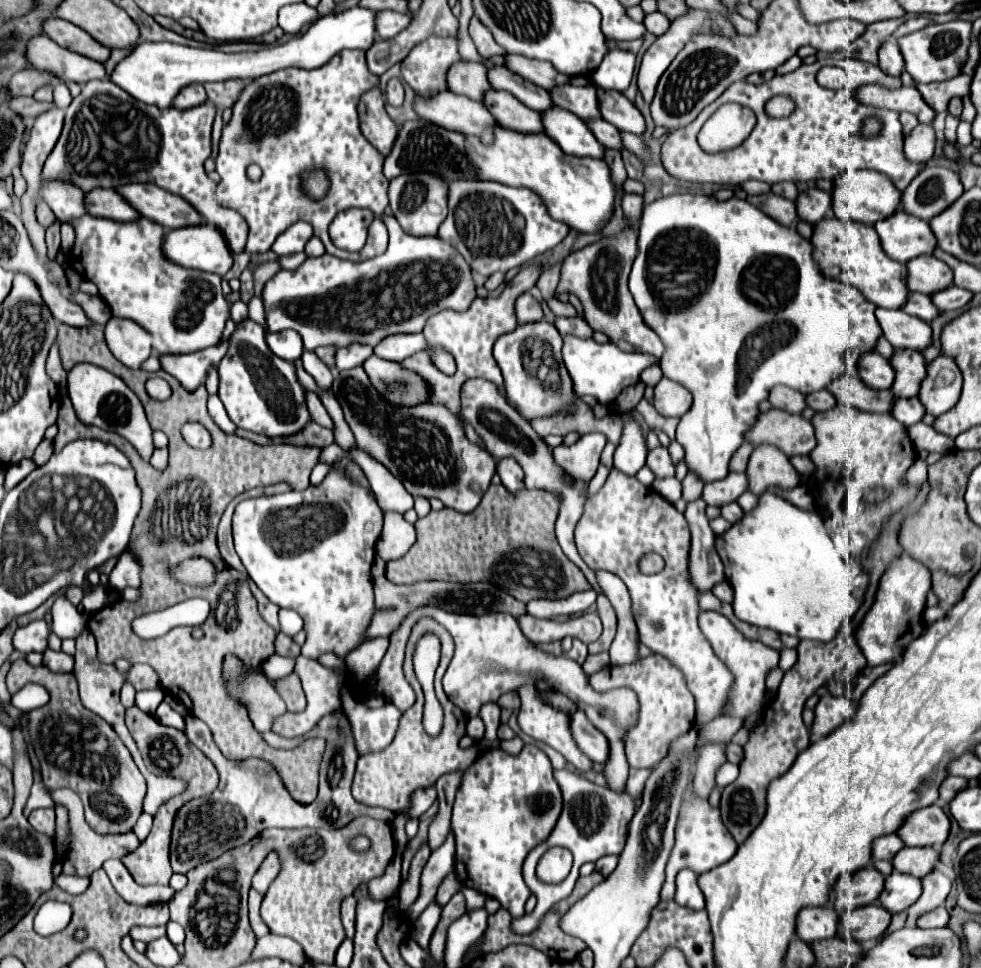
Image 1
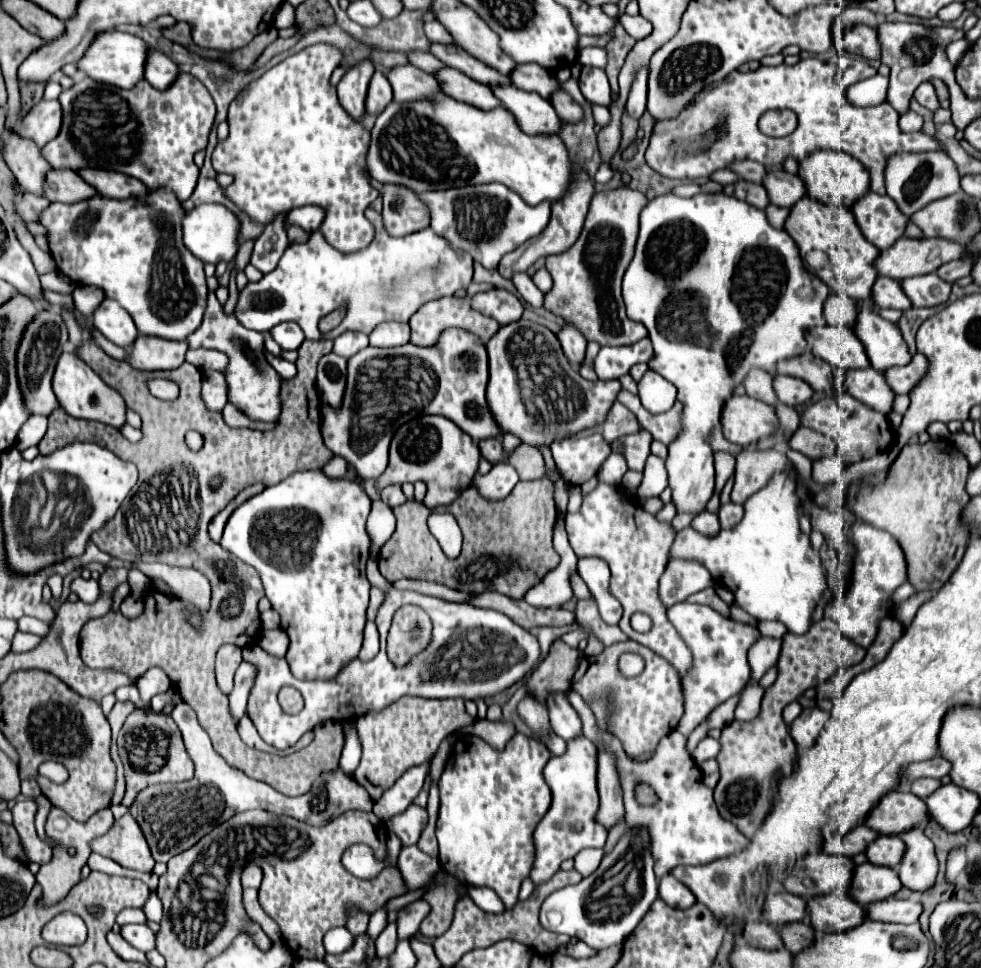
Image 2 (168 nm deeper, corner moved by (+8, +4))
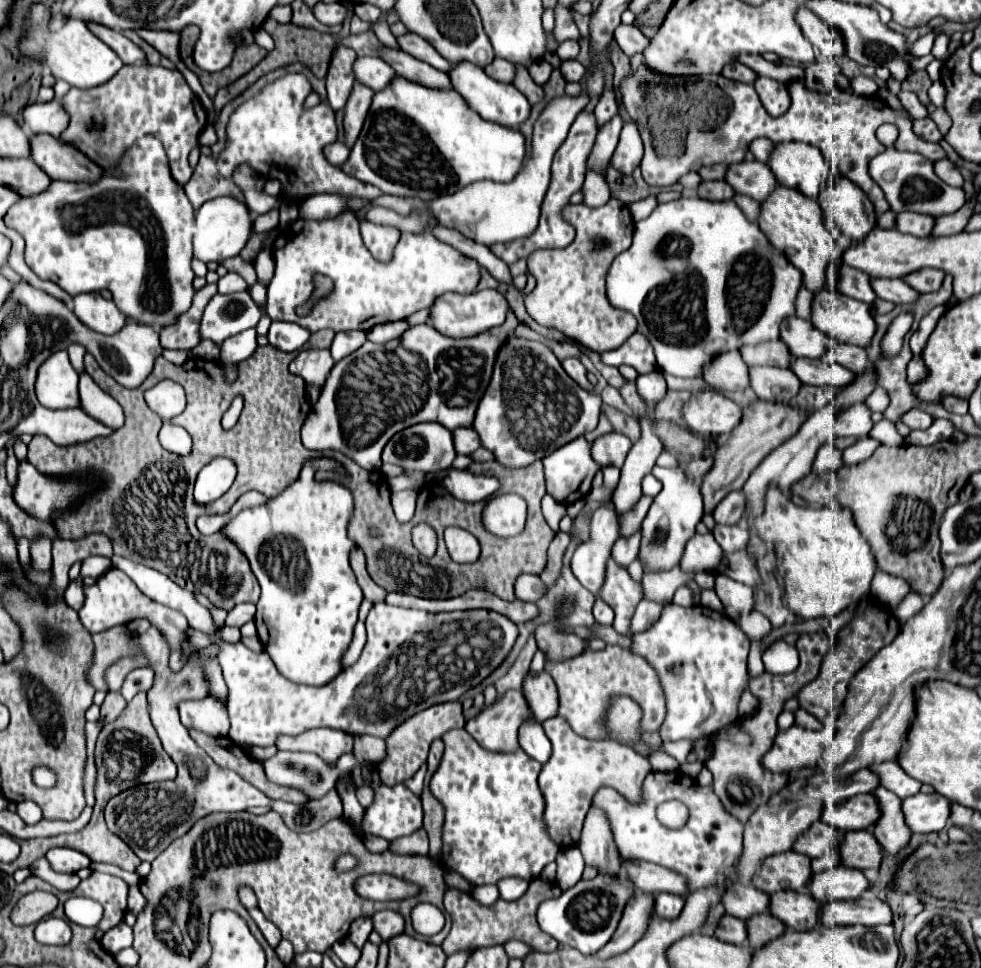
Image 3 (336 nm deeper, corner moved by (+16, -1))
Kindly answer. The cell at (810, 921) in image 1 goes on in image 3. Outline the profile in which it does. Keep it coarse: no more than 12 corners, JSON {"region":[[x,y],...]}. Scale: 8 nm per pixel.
{"region":[[732,885],[726,913],[748,921],[770,913],[770,897],[752,885]]}

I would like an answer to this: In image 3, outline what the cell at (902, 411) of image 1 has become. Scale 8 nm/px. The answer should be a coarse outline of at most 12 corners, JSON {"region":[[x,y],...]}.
{"region":[[794,359],[792,371],[806,385],[852,385],[856,375],[820,359]]}

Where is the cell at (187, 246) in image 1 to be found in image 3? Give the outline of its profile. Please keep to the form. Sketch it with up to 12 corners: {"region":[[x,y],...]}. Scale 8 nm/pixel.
{"region":[[232,197],[196,211],[194,257],[222,263],[244,249],[252,221]]}

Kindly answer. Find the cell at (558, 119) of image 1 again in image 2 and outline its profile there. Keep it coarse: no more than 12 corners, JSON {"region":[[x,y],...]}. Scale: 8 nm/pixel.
{"region":[[494,84],[528,134],[558,134],[560,118],[536,92]]}

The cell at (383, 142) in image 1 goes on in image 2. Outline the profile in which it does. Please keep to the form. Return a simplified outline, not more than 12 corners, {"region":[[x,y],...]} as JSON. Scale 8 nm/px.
{"region":[[354,64],[338,82],[340,104],[356,120],[364,114],[374,64]]}

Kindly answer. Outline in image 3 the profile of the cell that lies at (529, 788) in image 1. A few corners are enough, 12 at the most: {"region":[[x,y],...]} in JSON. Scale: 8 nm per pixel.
{"region":[[444,733],[430,781],[440,865],[472,885],[532,881],[542,765]]}

